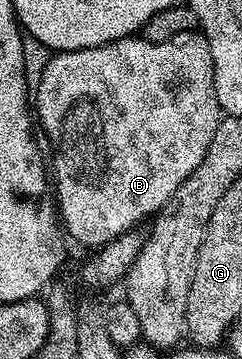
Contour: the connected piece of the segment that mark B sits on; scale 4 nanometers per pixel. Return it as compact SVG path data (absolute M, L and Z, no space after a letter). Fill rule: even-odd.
M199 31L178 34L178 38L170 38L170 42L150 42L136 36L127 36L124 40L115 40L102 46L94 46L86 50L73 52L57 52L49 55L46 70L42 70L42 78L34 90L34 116L44 127L48 135L50 152L50 172L54 177L54 200L58 205L58 216L62 228L69 237L73 236L80 244L85 244L88 250L95 250L104 244L109 244L123 232L133 231L144 219L155 217L160 209L170 202L174 190L194 174L194 170L206 158L210 142L218 130L222 113L218 106L218 94L214 94L214 62L210 58L210 46Z

